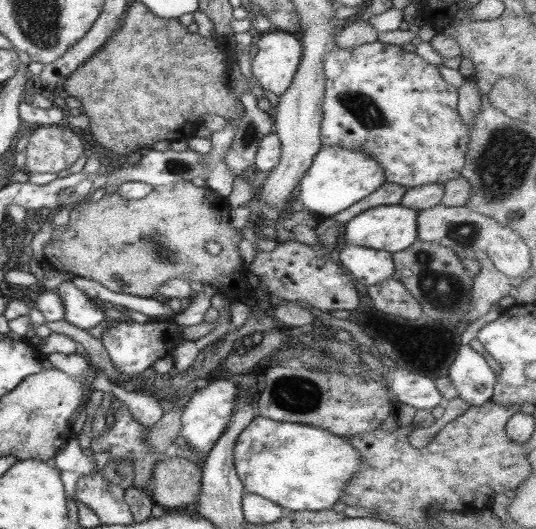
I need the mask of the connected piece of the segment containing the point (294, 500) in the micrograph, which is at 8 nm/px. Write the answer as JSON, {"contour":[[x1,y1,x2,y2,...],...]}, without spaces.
{"contour":[[254,416,236,438,234,467,244,491,255,493,294,511,321,511,339,501,345,487,361,470,359,451,347,438,301,423]]}

